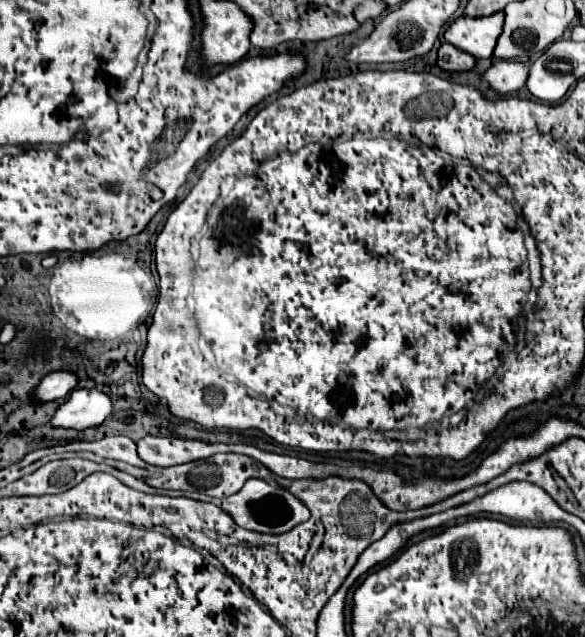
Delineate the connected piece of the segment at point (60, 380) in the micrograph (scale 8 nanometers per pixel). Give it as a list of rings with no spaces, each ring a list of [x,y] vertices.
[[[67,370],[51,372],[35,388],[35,398],[37,398],[37,402],[49,402],[49,400],[65,398],[77,386],[77,382],[79,382],[79,378],[73,372],[67,372]]]

